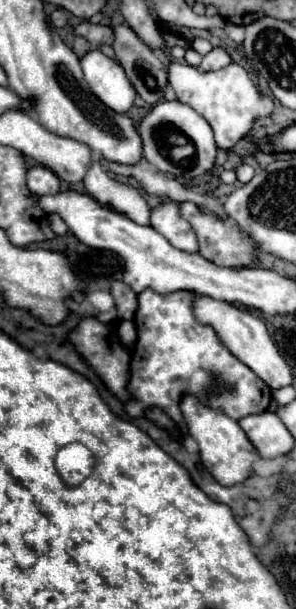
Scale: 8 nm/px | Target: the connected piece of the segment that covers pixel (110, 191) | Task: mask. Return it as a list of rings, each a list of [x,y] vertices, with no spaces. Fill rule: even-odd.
[[[99,161],[93,163],[93,167],[89,169],[89,175],[85,177],[85,189],[87,193],[99,201],[101,205],[111,207],[117,213],[127,215],[131,221],[139,223],[139,225],[149,225],[149,213],[151,207],[145,201],[143,193],[129,185],[129,183],[121,183],[111,179],[99,165]]]

